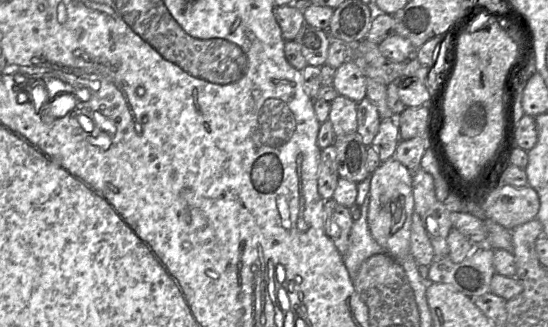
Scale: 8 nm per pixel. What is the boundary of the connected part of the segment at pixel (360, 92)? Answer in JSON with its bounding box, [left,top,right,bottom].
[332,60,366,103]

